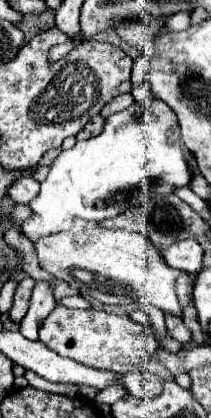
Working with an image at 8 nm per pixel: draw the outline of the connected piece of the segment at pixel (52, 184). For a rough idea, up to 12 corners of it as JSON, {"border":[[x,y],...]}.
{"border":[[157,99],[53,161],[29,241],[189,185]]}

